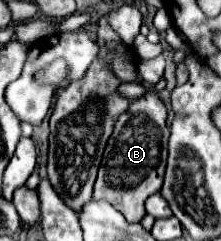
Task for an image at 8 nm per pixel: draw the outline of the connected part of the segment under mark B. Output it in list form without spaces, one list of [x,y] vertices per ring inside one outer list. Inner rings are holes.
[[[145,93],[135,99],[129,109],[115,123],[115,131],[107,141],[99,175],[95,181],[95,199],[105,199],[115,205],[127,221],[141,221],[145,217],[145,201],[163,185],[167,165],[167,107],[155,93]]]

